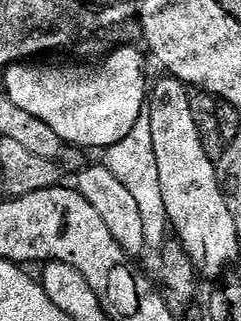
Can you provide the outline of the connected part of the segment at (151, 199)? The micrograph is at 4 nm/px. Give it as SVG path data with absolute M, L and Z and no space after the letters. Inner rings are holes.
M143 118L133 127L133 133L123 138L117 144L113 144L103 152L103 163L105 167L131 190L135 202L139 202L139 214L143 218L143 234L146 245L153 250L160 249L167 239L170 231L169 215L163 206L163 186L159 186L159 166L155 166L155 154L151 142L151 122Z

